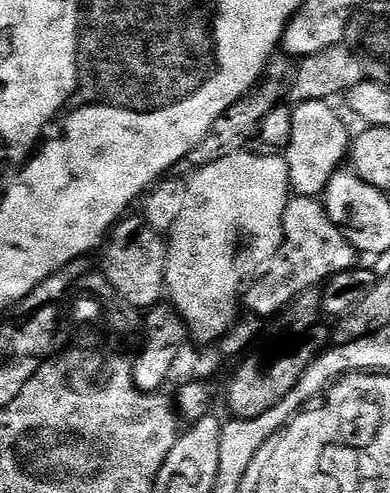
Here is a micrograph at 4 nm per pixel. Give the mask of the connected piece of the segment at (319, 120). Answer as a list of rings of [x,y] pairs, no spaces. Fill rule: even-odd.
[[[309,101],[294,106],[287,123],[287,147],[283,149],[290,190],[296,195],[316,198],[346,160],[351,146],[344,123],[327,101]],[[342,161],[342,163],[341,163]]]

